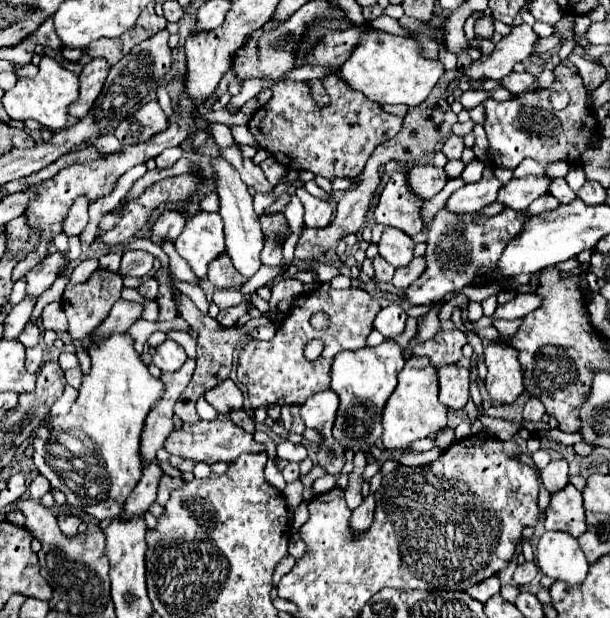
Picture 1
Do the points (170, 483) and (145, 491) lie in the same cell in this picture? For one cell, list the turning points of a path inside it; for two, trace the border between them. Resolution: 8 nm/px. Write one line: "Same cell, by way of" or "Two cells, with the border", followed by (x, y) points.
Two cells, with the border (155, 502), (155, 499), (157, 498), (159, 481), (162, 477), (162, 474), (164, 474)

